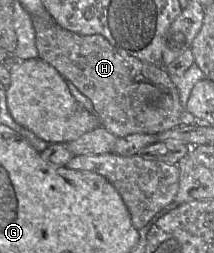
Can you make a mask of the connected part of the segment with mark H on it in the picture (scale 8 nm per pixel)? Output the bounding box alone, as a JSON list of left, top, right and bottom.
[31,16,196,137]

